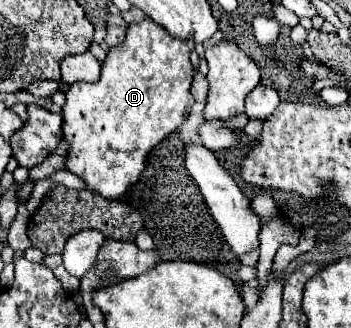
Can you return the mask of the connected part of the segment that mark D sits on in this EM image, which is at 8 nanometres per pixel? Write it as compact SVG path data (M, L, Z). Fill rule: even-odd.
M143 20L141 24L129 24L127 36L123 44L111 48L107 60L101 68L101 78L97 84L75 82L67 88L67 102L63 106L63 136L69 144L65 170L79 176L85 182L85 188L103 194L103 198L117 200L121 198L143 174L145 162L153 146L165 140L171 132L175 132L187 114L187 108L193 106L193 96L189 92L193 80L191 54L193 40L179 40L167 34L165 28L155 24L153 20Z

